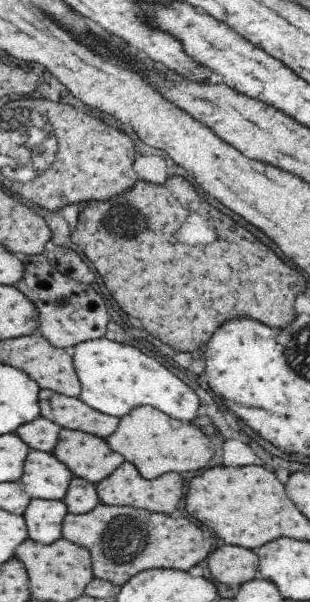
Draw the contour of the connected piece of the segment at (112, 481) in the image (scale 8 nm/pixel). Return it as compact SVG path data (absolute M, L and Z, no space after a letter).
M127 461L113 475L109 475L101 483L97 483L97 491L99 491L99 497L105 505L131 505L137 509L171 513L177 509L177 505L183 497L183 479L177 473L167 473L167 475L161 475L161 477L149 481L149 479L143 479L139 475L139 471L135 469L135 465Z

